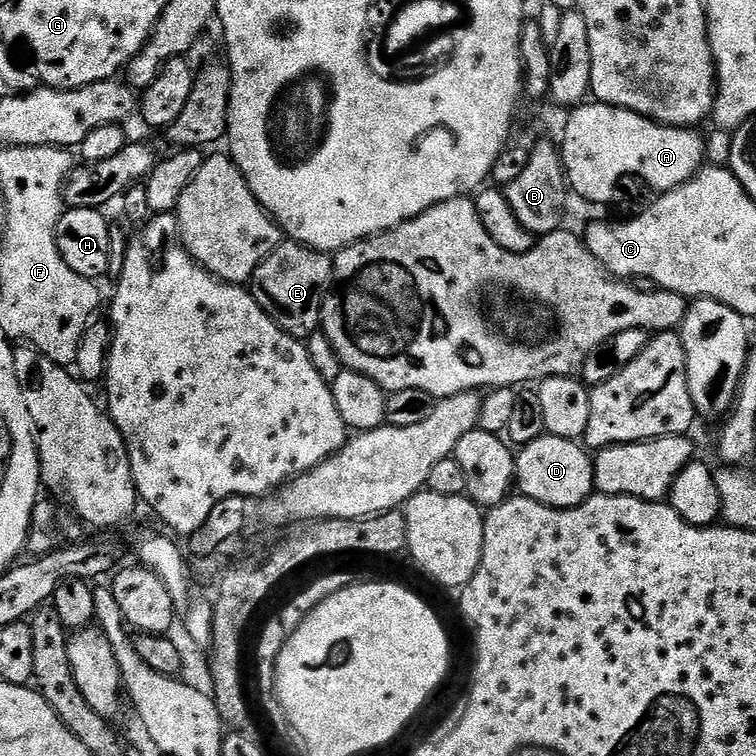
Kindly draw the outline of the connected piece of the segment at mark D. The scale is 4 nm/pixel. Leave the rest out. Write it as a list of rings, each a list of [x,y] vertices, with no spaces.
[[[547,434],[539,436],[515,453],[515,483],[519,491],[531,500],[548,504],[552,508],[577,508],[583,500],[593,495],[596,487],[592,469],[593,457],[587,454],[589,455],[577,441]]]

